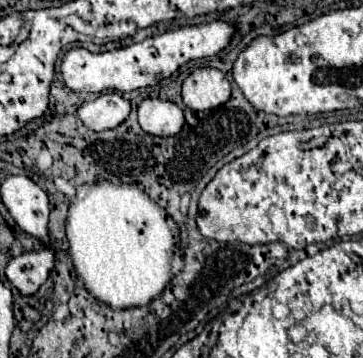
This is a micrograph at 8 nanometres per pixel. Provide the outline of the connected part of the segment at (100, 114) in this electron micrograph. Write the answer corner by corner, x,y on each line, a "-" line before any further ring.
107,92
91,102
85,102
77,110
77,116
89,130
103,132
103,130
111,130
119,126
121,122
125,122
129,112
131,112
129,100
125,100
117,92

